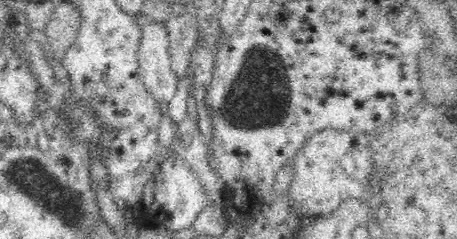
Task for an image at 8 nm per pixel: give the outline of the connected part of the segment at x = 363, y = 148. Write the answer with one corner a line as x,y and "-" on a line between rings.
326,128
311,135
288,164
294,168
290,200
303,216
326,216
348,199
366,197
372,177
370,145
366,133

